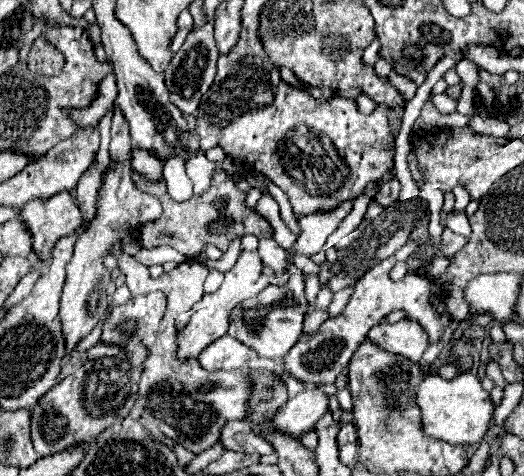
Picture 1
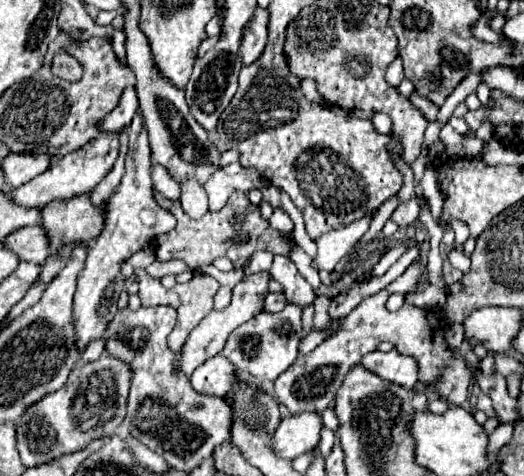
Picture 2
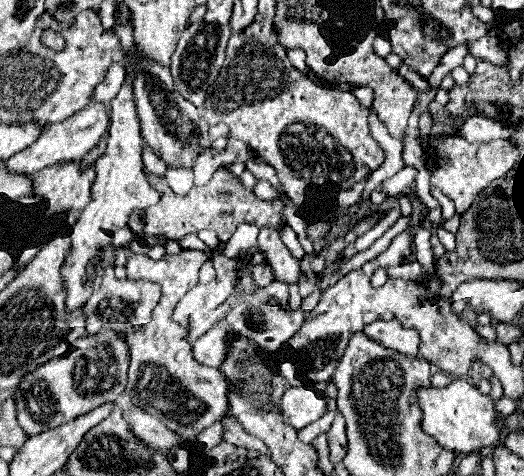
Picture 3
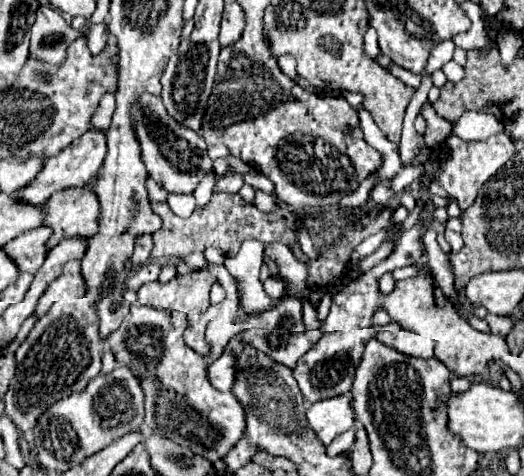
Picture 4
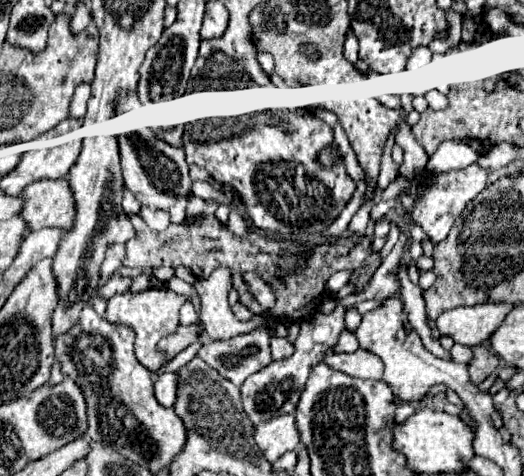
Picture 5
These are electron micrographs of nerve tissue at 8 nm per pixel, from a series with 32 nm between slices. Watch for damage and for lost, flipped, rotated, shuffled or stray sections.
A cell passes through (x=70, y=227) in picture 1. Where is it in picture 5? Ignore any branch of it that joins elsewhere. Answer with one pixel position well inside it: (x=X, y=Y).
(x=48, y=203)

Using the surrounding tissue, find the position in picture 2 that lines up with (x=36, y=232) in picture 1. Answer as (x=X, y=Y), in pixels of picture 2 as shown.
(x=49, y=238)

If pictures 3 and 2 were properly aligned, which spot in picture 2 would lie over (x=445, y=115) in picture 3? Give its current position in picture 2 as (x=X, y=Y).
(x=459, y=142)

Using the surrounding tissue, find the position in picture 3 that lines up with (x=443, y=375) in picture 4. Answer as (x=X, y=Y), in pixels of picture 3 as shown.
(x=425, y=372)

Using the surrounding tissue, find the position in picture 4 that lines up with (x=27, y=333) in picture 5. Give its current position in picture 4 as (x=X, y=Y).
(x=78, y=328)

